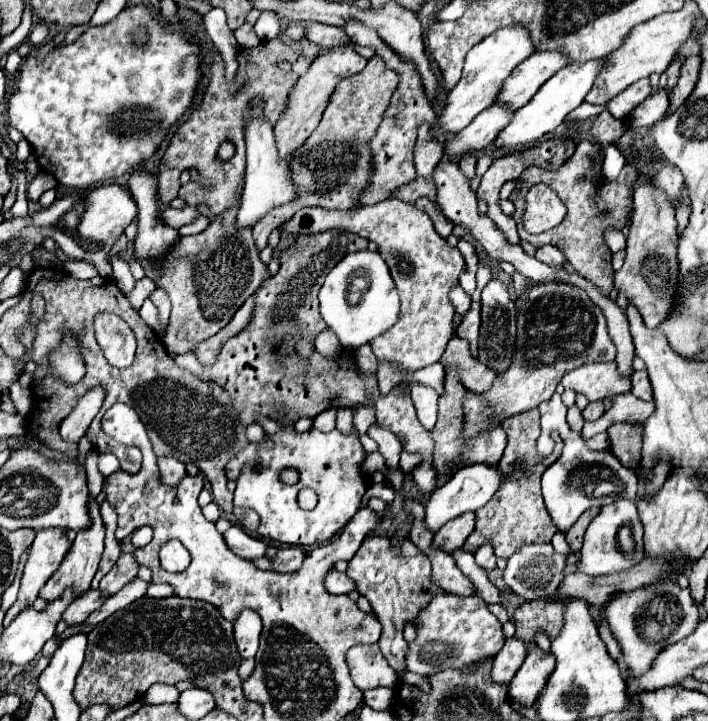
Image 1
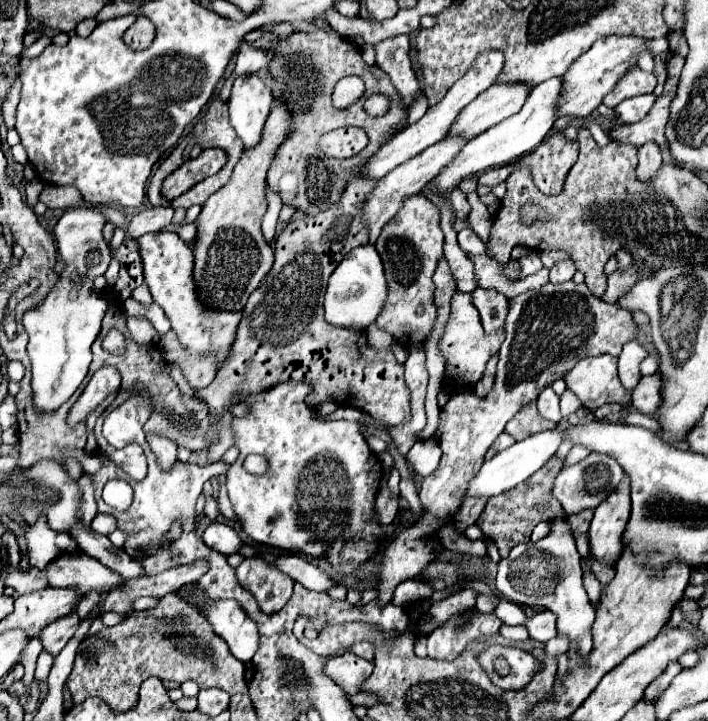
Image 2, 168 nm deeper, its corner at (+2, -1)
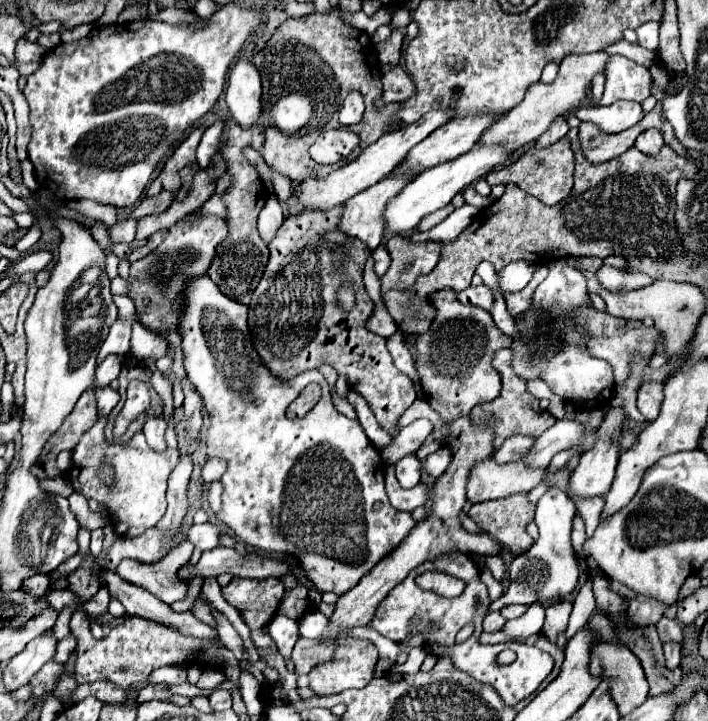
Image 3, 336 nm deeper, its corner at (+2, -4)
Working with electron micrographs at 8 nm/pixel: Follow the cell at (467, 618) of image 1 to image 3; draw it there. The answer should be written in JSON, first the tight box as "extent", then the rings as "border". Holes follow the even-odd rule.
{"extent":[483,612,505,632],"border":[[[491,612],[485,616],[485,622],[483,622],[483,630],[485,632],[497,632],[505,626],[505,618],[501,616],[501,612]]]}

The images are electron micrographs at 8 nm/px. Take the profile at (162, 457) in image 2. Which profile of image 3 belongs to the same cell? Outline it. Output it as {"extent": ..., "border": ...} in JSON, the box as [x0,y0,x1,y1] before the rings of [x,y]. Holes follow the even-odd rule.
{"extent":[143,416,167,450],"border":[[[147,416],[145,420],[145,426],[143,426],[143,432],[147,436],[147,444],[153,448],[153,450],[165,450],[167,444],[165,444],[165,420],[161,416]]]}

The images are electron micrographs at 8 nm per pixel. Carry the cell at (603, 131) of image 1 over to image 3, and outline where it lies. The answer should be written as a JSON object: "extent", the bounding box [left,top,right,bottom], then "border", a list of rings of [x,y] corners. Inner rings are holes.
{"extent":[592,73,605,107],"border":[[[599,73],[594,77],[592,82],[592,96],[596,107],[601,106],[600,101],[604,92],[604,87],[605,87],[605,74]]]}

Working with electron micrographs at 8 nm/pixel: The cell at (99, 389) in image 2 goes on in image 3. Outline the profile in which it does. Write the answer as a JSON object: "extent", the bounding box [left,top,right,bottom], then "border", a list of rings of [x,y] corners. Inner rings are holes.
{"extent":[97,354,121,388],"border":[[[109,354],[97,368],[97,388],[101,386],[109,386],[111,380],[115,380],[119,376],[119,370],[121,370],[121,358],[117,354]]]}

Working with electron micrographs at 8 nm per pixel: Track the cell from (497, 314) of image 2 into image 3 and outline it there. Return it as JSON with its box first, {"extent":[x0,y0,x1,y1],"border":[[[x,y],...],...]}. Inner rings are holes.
{"extent":[455,286,493,310],"border":[[[469,286],[461,292],[455,292],[457,294],[457,300],[465,306],[479,306],[479,308],[485,308],[485,310],[491,310],[493,306],[493,294],[487,286]]]}

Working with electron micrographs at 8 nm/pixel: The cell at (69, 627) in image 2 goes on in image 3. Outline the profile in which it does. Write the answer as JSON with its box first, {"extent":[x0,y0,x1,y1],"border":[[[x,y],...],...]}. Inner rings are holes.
{"extent":[3,634,57,692],"border":[[[43,634],[35,638],[29,646],[25,646],[23,652],[11,658],[3,670],[3,682],[7,692],[25,686],[31,680],[31,676],[37,674],[39,668],[55,656],[55,648],[57,648],[57,640],[53,638],[53,634]]]}

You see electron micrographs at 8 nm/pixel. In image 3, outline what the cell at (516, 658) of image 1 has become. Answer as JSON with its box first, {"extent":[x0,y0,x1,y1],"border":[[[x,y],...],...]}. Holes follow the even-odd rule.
{"extent":[503,602,545,640],"border":[[[533,602],[529,606],[527,614],[523,614],[521,618],[515,618],[515,620],[507,620],[503,634],[507,634],[509,638],[515,638],[515,640],[525,640],[525,638],[541,632],[543,620],[545,620],[545,608],[539,602]]]}

